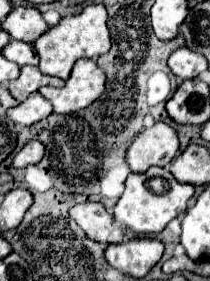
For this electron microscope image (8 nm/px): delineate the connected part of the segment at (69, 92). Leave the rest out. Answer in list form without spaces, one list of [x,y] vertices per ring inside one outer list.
[[[77,60],[75,66],[73,66],[73,72],[69,76],[69,80],[65,82],[63,88],[51,88],[51,86],[45,86],[39,90],[39,94],[43,98],[47,98],[51,104],[53,104],[53,112],[55,114],[69,114],[69,110],[81,110],[81,108],[87,108],[91,106],[105,90],[105,72],[93,62],[93,60]]]

